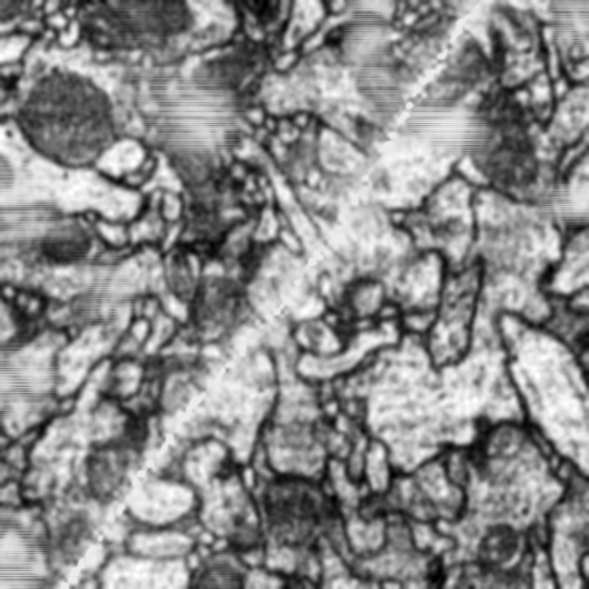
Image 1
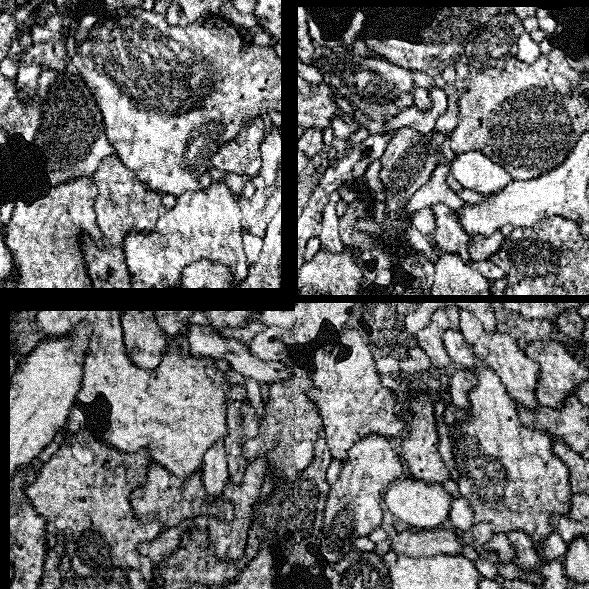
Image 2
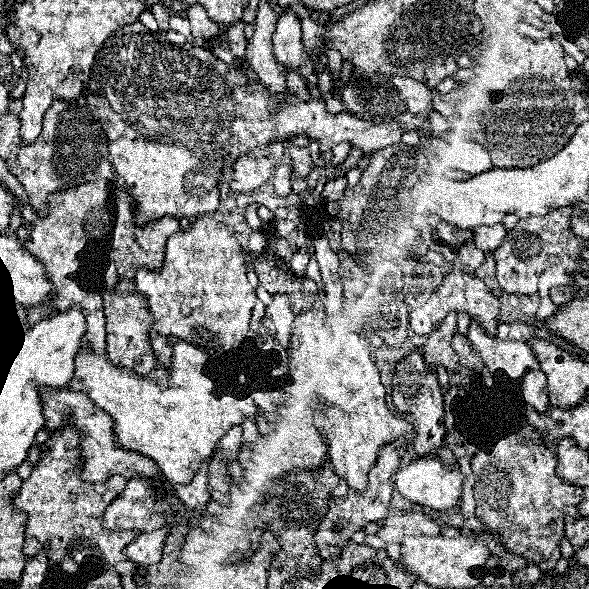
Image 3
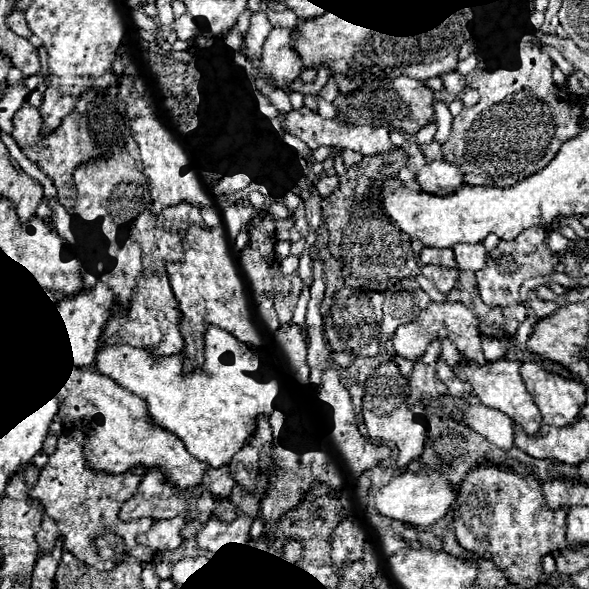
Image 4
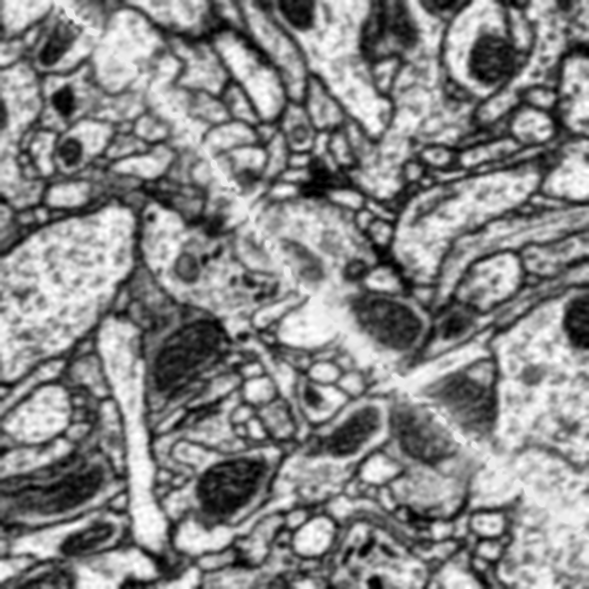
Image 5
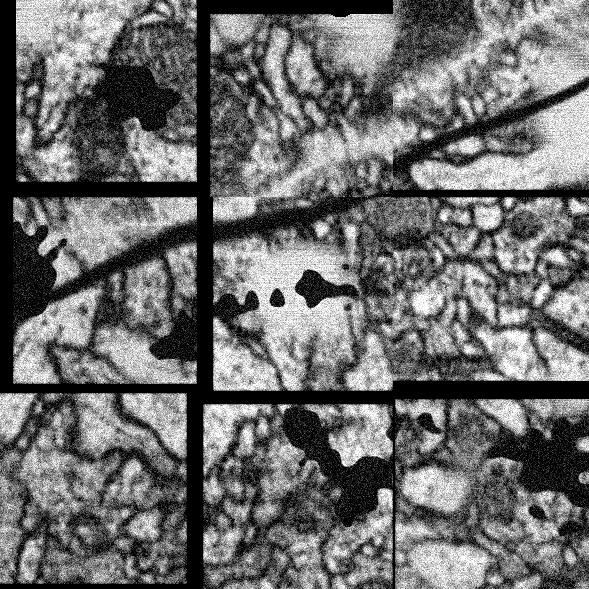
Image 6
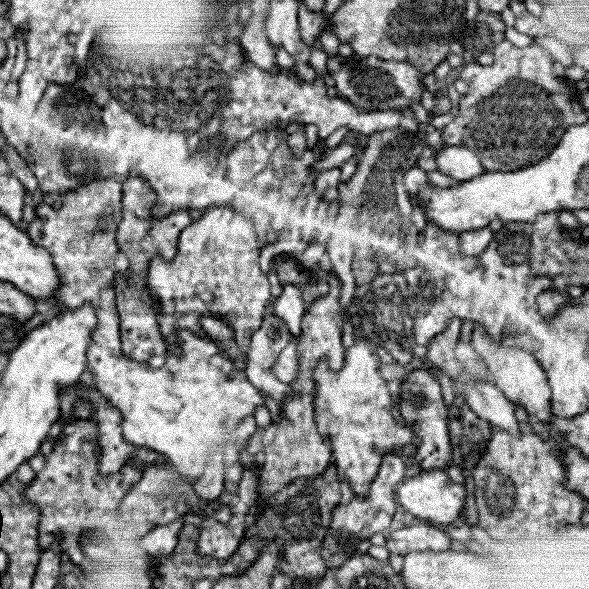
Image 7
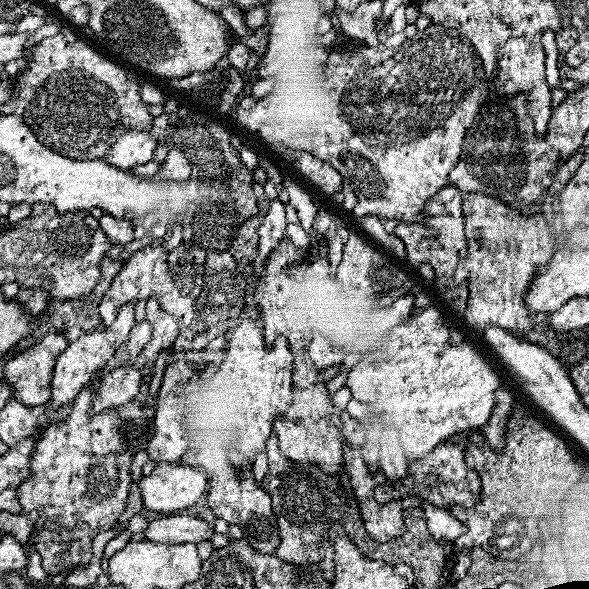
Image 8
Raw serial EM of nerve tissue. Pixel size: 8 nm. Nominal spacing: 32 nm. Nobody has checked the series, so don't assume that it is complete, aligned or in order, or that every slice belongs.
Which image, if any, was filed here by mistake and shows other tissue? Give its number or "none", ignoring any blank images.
5

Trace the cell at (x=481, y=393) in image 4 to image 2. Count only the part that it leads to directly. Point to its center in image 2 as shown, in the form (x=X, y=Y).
(x=500, y=352)

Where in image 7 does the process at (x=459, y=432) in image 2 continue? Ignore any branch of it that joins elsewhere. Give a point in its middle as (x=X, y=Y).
(x=519, y=488)

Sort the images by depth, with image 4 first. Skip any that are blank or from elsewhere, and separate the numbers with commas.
4, 6, 3, 7, 8, 1, 2

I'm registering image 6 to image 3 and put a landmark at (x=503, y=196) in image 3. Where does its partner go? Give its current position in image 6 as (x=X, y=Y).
(x=500, y=179)

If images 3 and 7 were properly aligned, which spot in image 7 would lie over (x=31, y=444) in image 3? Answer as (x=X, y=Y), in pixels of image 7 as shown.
(x=43, y=439)

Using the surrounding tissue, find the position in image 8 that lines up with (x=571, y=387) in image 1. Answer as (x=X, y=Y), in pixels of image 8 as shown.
(x=560, y=399)

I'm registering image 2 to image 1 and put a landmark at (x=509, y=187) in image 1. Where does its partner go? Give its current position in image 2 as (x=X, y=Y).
(x=59, y=172)

